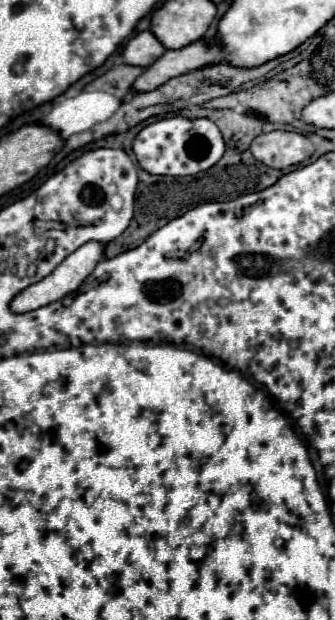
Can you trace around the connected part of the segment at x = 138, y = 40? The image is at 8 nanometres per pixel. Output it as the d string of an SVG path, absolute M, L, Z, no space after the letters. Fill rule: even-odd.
M142 31L126 43L122 57L128 65L150 67L154 61L158 61L164 55L164 51L166 47L156 39L152 31Z

